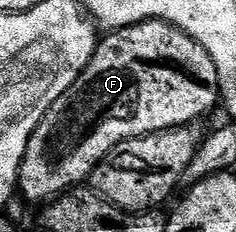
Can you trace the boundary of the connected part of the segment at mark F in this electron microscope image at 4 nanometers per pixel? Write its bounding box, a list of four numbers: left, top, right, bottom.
[17,20,220,205]

